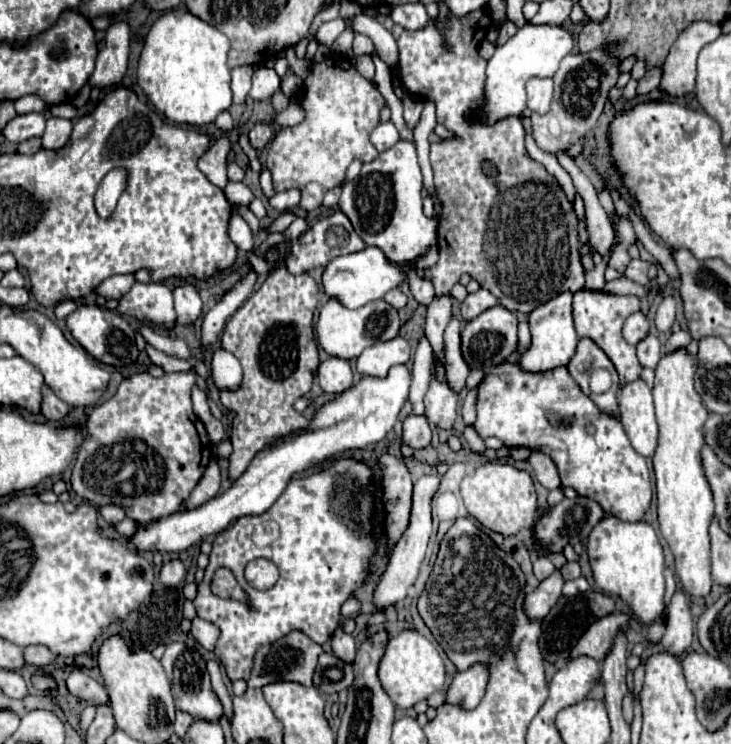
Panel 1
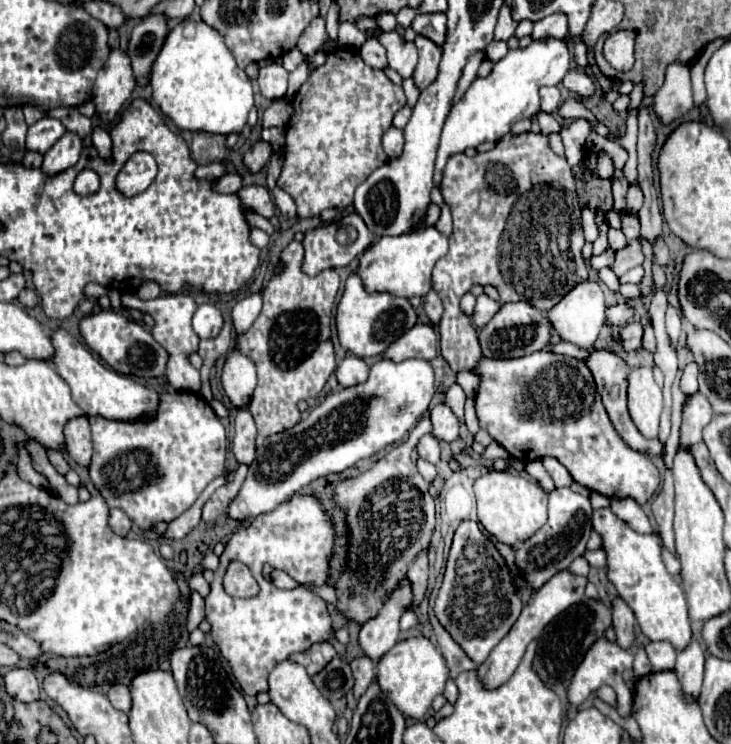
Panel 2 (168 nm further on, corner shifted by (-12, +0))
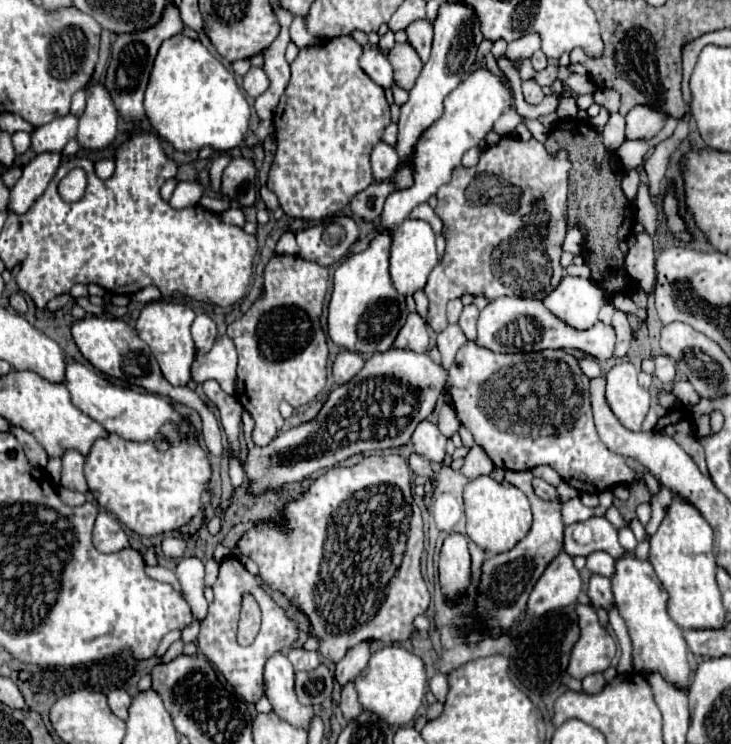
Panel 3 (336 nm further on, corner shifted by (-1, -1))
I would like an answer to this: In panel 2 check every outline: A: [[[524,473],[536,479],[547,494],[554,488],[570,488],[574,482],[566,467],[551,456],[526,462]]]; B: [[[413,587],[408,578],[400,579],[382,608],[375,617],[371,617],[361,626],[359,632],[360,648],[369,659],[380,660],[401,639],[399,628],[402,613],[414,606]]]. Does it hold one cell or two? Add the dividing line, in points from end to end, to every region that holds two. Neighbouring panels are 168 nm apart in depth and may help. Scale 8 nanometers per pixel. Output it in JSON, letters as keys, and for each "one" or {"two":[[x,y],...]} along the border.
{"A":{"two":[[541,459],[543,467],[555,487]]},"B":"one"}

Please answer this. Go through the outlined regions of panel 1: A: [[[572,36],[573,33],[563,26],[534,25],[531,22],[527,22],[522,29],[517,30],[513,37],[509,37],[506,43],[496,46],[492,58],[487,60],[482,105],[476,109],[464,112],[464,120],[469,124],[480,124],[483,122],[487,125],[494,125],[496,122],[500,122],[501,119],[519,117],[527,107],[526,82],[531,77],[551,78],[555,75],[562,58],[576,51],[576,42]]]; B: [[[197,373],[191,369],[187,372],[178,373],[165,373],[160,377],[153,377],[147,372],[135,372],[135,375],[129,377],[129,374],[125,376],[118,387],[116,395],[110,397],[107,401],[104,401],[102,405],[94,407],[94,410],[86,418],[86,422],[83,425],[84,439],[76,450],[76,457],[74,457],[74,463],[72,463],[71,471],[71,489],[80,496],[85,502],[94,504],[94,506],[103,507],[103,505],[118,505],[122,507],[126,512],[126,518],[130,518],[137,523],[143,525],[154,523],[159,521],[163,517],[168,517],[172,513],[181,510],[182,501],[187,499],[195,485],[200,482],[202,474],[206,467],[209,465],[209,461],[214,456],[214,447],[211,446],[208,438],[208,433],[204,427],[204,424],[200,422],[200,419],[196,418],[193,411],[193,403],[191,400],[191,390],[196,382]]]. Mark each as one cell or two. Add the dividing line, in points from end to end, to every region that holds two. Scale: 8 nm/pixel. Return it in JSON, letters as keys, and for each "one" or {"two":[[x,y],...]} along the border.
{"A":"one","B":"one"}

